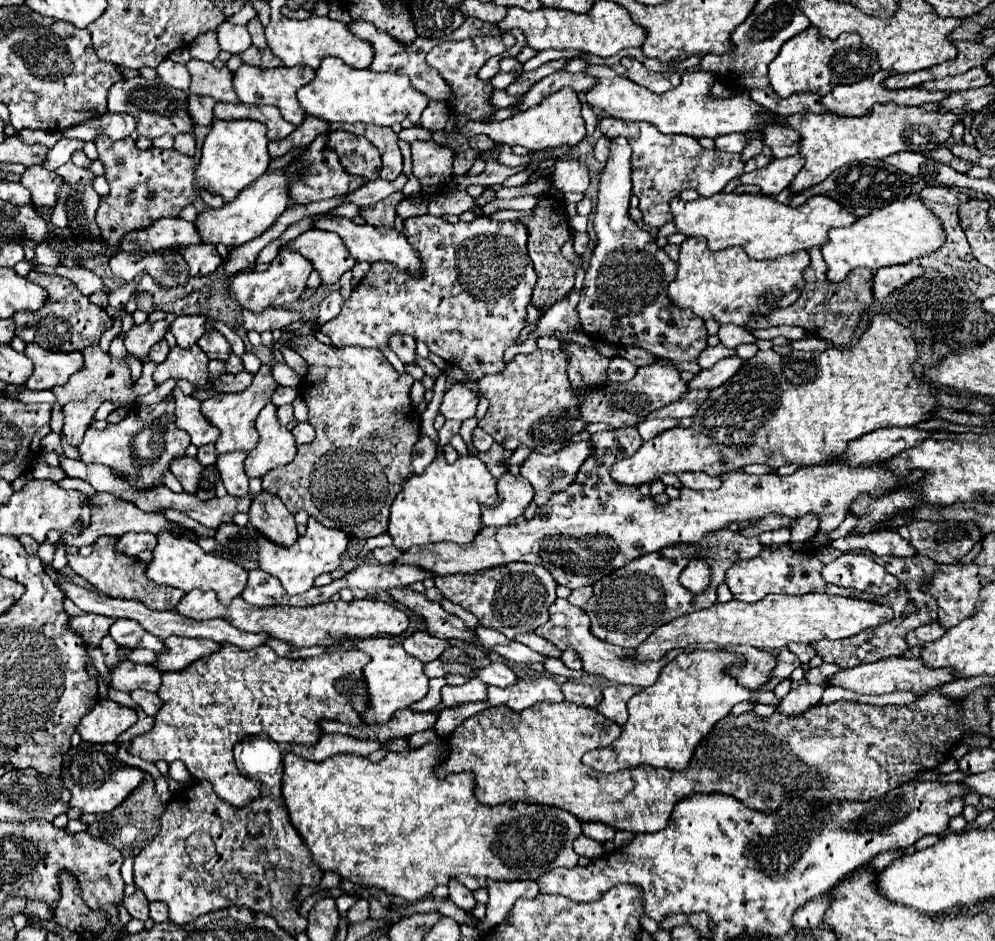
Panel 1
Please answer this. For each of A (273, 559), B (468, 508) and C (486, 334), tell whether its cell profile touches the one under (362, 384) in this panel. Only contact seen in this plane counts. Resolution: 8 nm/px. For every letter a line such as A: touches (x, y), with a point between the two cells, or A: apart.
A: touches (331, 527)
B: touches (393, 501)
C: touches (356, 346)

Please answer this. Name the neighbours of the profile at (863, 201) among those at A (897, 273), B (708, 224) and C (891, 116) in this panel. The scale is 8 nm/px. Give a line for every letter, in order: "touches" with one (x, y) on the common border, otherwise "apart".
A: apart
B: touches (828, 198)
C: touches (836, 169)

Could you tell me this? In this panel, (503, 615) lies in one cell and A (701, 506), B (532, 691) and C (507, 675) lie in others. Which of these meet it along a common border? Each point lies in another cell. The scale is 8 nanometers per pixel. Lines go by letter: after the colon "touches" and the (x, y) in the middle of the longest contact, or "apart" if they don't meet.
A: touches (503, 564)
B: apart
C: apart

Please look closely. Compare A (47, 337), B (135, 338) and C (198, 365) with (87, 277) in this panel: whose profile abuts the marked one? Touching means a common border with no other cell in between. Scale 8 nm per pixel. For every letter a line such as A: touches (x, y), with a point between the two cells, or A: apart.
A: touches (63, 277)
B: apart
C: apart

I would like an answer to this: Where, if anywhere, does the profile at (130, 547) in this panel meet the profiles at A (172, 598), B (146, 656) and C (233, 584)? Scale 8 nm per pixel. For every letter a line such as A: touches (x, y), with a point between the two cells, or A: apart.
A: touches (122, 552)
B: apart
C: touches (155, 542)

